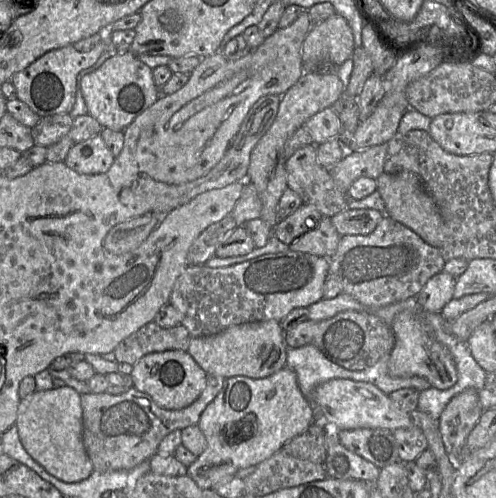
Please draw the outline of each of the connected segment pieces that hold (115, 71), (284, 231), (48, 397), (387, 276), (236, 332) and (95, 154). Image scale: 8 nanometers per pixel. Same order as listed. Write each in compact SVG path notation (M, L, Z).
M130 51L114 53L96 70L84 75L80 88L87 114L102 128L121 132L162 95L154 83L152 69Z
M303 203L294 213L277 223L273 236L291 245L297 238L315 229L322 217L314 205Z
M72 387L35 391L20 399L15 426L25 450L56 478L80 482L94 471L83 441L81 397Z
M384 215L369 235L343 235L336 253L330 259L328 275L341 285L342 293L348 294L369 309L378 309L394 303L416 298L426 282L441 272L445 260L436 247L423 241L414 231Z
M275 320L234 325L215 335L192 337L187 352L207 375L225 379L234 376L266 378L284 368L287 361L284 330Z
M99 135L72 144L64 163L81 174L105 173L111 167L114 156Z

